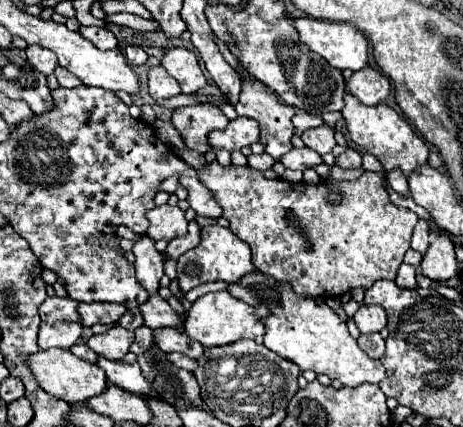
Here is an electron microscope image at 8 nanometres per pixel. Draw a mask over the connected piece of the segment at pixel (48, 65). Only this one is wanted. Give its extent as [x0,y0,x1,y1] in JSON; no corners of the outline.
[25,46,57,76]

